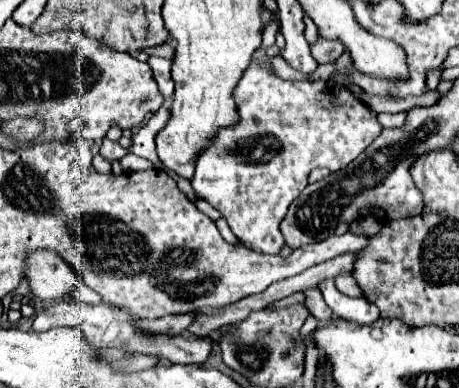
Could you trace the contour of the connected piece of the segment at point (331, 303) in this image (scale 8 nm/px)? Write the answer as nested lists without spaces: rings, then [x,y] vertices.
[[[326,279],[324,283],[320,283],[318,289],[322,291],[326,305],[328,305],[328,307],[334,311],[334,315],[340,317],[340,319],[356,321],[356,323],[374,323],[374,321],[380,317],[380,315],[378,315],[378,309],[376,309],[372,303],[368,303],[368,299],[364,299],[364,297],[352,299],[352,297],[340,293],[340,291],[334,287],[334,281],[332,281],[332,279]]]

